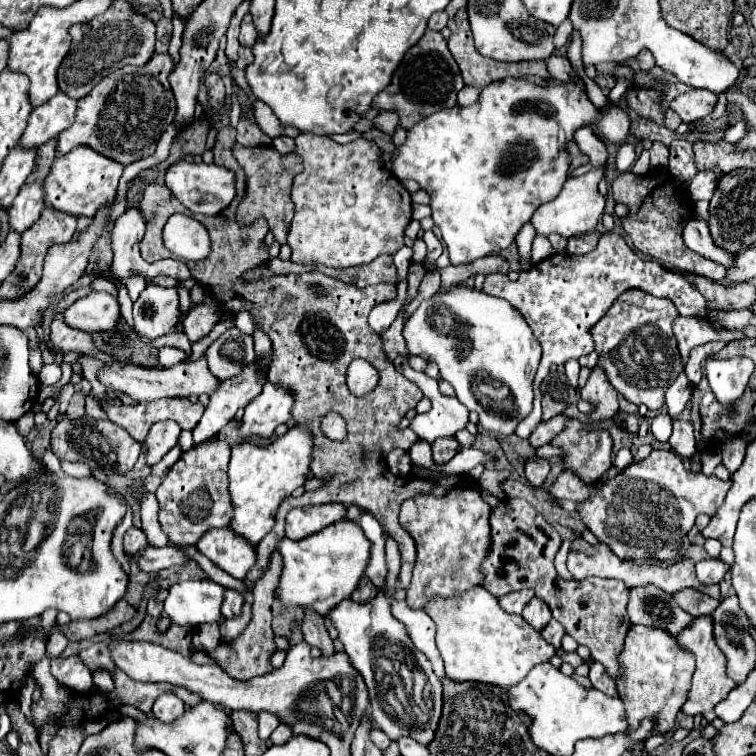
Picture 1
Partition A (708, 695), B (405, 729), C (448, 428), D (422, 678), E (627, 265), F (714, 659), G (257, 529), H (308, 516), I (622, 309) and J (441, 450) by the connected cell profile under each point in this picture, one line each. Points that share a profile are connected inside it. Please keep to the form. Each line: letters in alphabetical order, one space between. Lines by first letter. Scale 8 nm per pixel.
A F
B D
C
E
G
H
I
J

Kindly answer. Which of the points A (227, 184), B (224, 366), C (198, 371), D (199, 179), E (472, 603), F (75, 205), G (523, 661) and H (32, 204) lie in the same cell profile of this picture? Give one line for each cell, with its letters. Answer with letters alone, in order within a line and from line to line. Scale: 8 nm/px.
A D
B
C
E G
F
H

